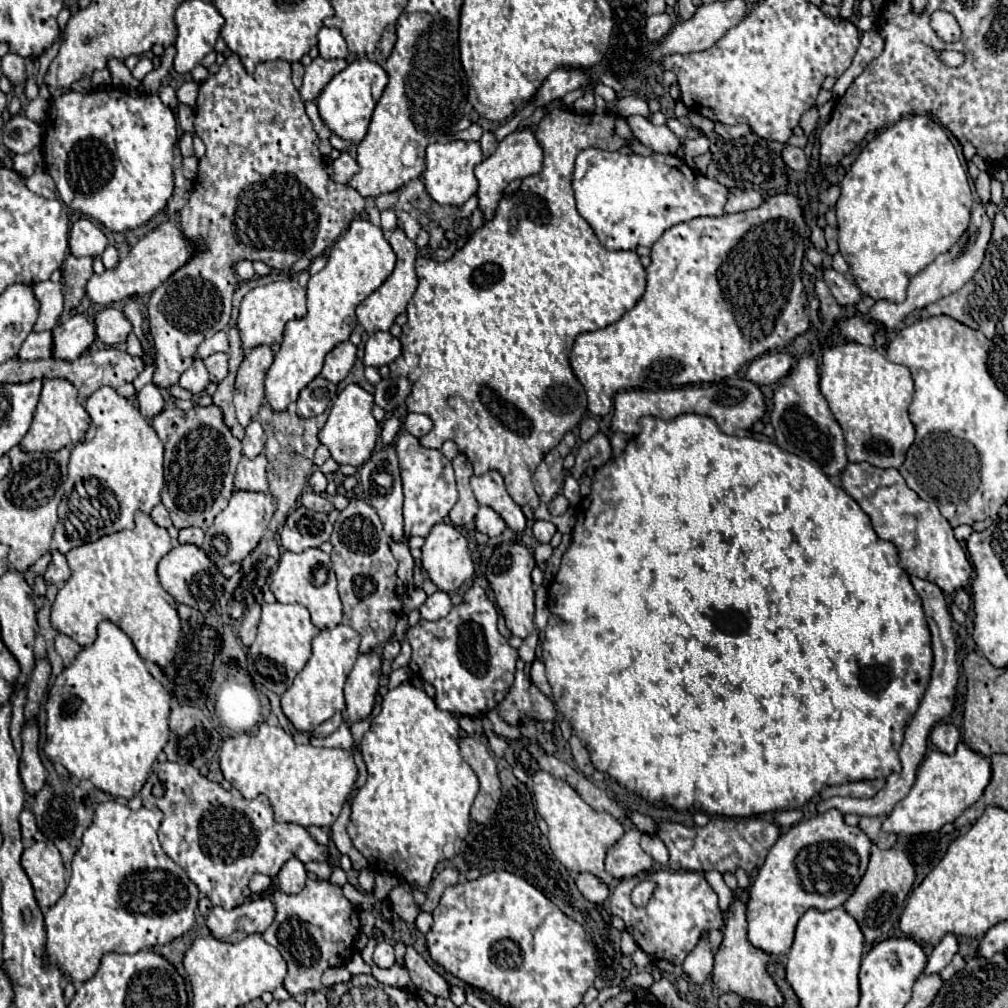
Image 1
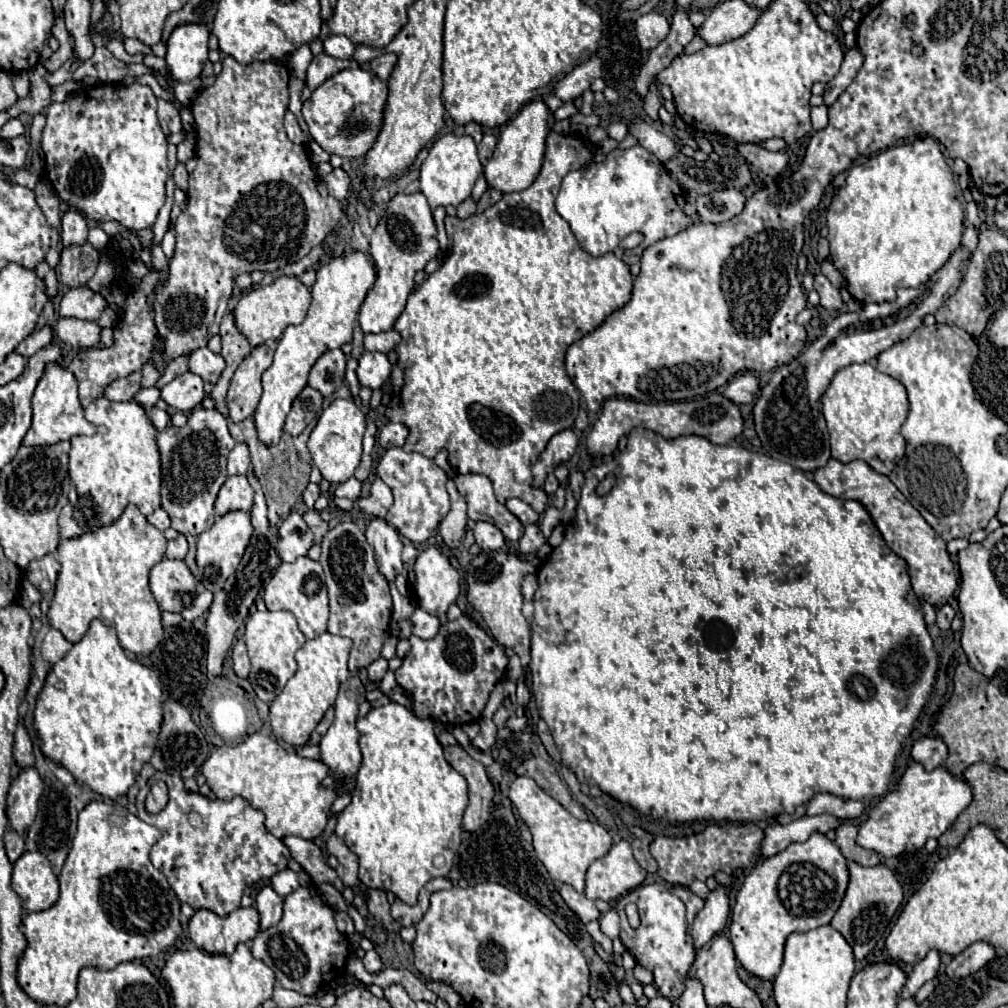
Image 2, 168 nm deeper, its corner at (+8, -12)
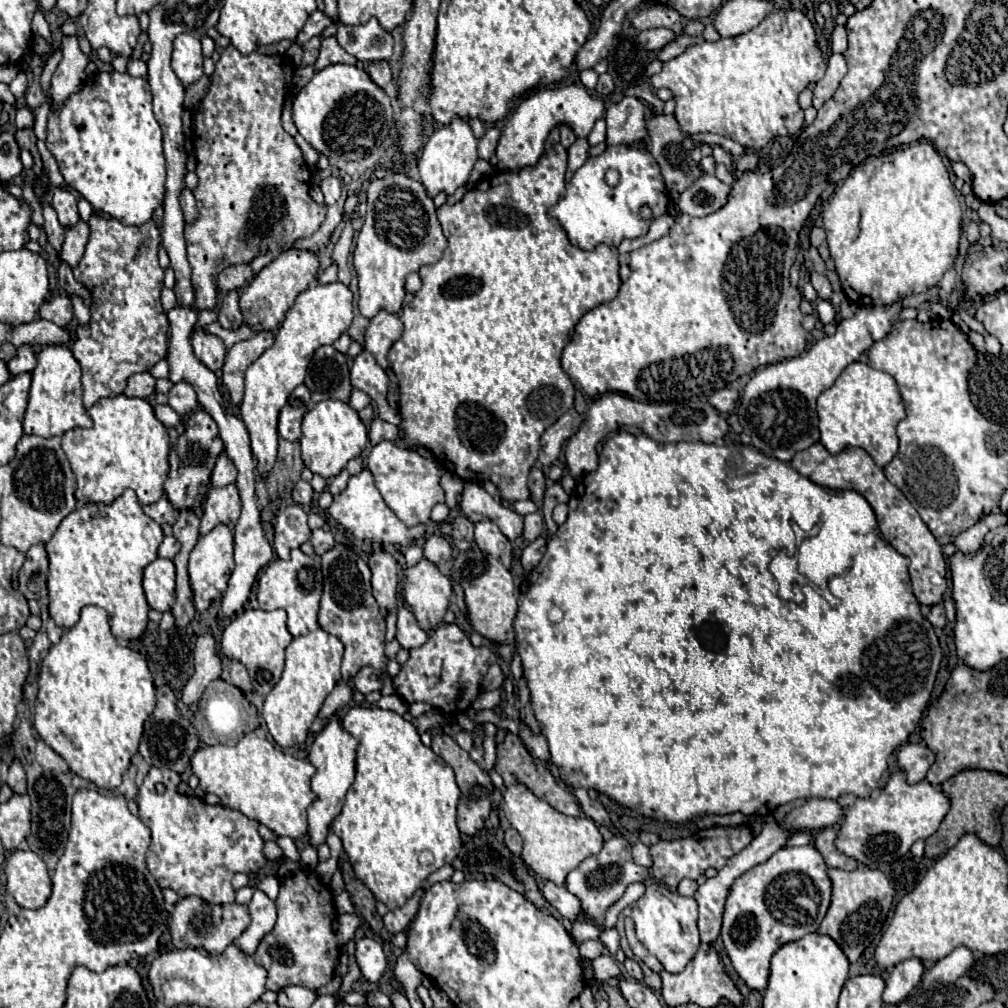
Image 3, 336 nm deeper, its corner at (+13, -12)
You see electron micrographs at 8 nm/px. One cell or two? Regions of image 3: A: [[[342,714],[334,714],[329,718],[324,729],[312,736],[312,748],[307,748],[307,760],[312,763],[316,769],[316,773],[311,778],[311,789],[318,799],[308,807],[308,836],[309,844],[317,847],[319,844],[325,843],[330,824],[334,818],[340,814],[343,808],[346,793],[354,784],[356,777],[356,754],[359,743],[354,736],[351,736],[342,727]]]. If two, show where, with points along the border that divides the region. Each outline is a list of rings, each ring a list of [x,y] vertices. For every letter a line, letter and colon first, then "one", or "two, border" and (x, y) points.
A: one

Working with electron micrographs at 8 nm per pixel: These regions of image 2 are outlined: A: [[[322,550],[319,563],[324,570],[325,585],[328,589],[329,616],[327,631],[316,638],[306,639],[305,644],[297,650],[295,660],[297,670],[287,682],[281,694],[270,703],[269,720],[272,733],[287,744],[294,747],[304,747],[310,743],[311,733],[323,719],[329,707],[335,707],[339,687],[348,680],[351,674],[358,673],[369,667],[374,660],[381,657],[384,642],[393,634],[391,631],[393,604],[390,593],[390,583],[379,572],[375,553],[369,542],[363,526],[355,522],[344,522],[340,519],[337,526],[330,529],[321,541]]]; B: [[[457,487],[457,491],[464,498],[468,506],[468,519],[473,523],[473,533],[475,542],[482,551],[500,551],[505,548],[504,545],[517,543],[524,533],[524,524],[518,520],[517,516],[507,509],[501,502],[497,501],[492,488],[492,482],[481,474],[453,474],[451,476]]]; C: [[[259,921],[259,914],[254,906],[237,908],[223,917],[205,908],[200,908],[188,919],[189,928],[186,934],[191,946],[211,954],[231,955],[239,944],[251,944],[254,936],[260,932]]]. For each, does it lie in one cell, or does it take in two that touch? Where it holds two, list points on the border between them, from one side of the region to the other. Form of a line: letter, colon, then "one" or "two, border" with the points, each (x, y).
A: two, border (327, 631), (347, 637), (351, 641), (347, 658), (347, 669), (351, 673)
B: two, border (473, 523), (478, 520), (490, 521), (508, 542)
C: one

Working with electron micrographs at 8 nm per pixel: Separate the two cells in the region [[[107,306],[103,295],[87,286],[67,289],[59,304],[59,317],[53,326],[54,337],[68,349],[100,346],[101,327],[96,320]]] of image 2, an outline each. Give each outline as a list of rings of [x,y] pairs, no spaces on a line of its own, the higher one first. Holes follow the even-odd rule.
[[[87,286],[71,287],[61,298],[58,314],[60,317],[96,322],[107,306],[107,301],[100,292],[94,292]]]
[[[59,316],[53,329],[54,337],[68,349],[82,350],[100,346],[101,327],[96,322]]]

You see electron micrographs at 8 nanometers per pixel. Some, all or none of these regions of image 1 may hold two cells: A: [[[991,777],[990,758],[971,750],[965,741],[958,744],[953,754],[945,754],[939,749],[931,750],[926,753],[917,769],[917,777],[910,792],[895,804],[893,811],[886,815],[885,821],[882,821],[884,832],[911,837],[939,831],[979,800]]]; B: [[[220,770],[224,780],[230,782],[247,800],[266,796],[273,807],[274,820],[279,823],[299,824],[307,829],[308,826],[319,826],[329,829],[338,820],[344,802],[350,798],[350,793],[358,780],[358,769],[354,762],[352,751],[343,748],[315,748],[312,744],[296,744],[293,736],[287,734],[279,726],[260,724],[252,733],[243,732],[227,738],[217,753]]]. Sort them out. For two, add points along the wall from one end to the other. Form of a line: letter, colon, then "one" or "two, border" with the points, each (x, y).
A: one
B: one

